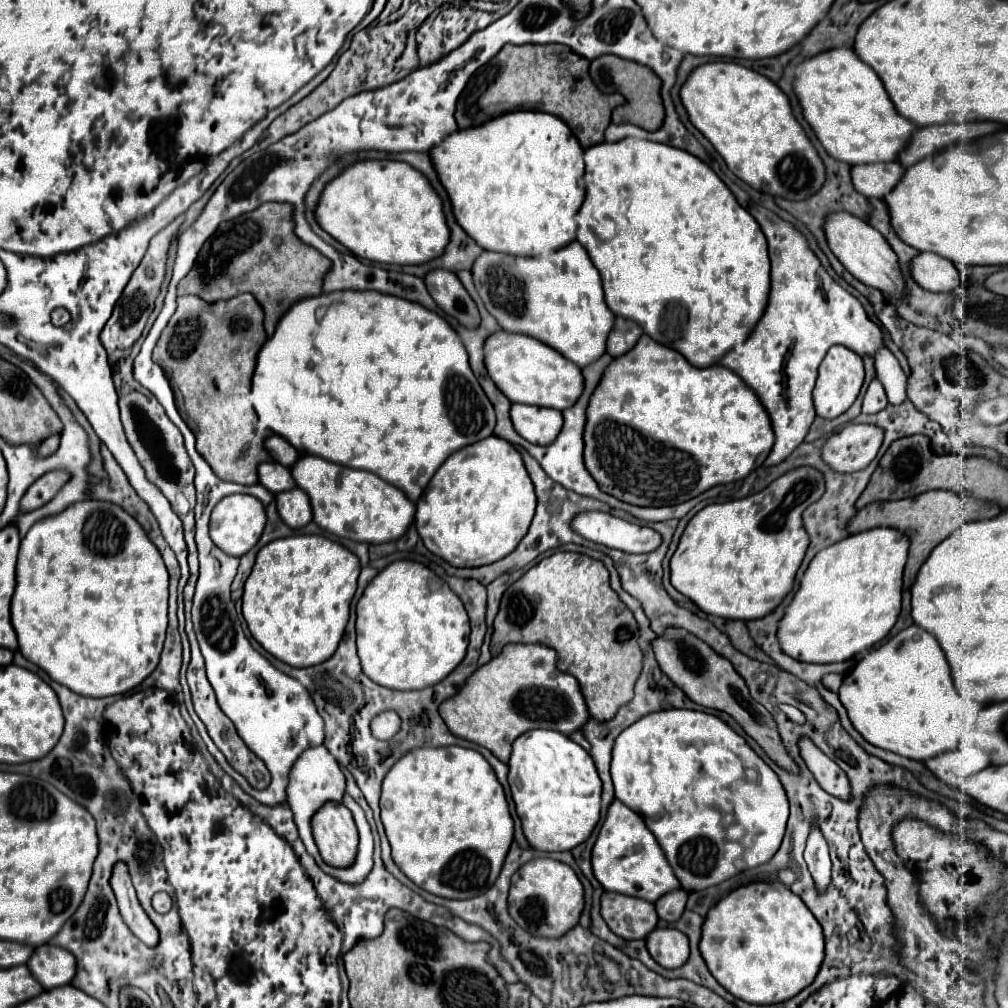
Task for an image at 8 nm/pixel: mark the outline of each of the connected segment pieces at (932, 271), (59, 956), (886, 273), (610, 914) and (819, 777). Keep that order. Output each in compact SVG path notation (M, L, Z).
M921 252L911 260L911 276L931 292L949 292L961 284L955 264L933 252Z
M49 944L37 946L27 966L45 990L71 984L77 972L77 960L73 958L73 954L69 954L69 950L65 948Z
M833 212L825 216L825 238L831 248L831 252L837 256L837 260L863 284L873 286L877 290L883 290L887 294L901 296L905 294L905 284L901 278L901 270L897 264L897 256L887 244L887 240L865 220L845 214L845 212Z
M603 892L601 916L611 932L625 940L643 940L659 920L651 902L617 892Z
M803 738L799 742L801 748L801 756L805 760L805 764L809 766L809 770L813 772L815 780L819 782L819 786L829 792L831 796L839 796L843 800L851 800L851 786L849 786L849 778L843 774L843 770L839 766L835 766L835 762L831 758L827 758L825 754L821 754L809 738Z

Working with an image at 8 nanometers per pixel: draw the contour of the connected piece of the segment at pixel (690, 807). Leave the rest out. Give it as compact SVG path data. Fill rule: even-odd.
M695 710L651 712L625 728L613 746L611 778L615 796L635 810L657 838L681 888L687 892L717 886L745 868L755 868L779 850L789 802L777 774L721 718Z

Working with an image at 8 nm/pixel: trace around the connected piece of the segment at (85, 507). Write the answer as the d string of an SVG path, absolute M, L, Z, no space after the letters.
M99 500L75 502L61 514L39 520L21 540L21 550L18 552L16 564L15 594L11 600L11 624L17 632L19 652L29 662L43 668L55 682L61 682L75 694L91 698L125 694L135 686L139 686L159 664L159 654L163 650L167 630L167 598L169 598L167 588L169 588L169 574L165 570L165 564L161 562L161 554L157 554L157 548L153 546L145 530L141 530L141 524L135 522L131 514L127 514L125 510L121 510L121 506L115 506L111 502L99 502Z

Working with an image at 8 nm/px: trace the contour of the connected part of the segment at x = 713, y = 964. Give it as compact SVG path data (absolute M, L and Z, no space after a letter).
M779 880L741 886L705 916L701 956L713 978L749 1004L777 1004L815 980L823 962L823 930L811 910Z

